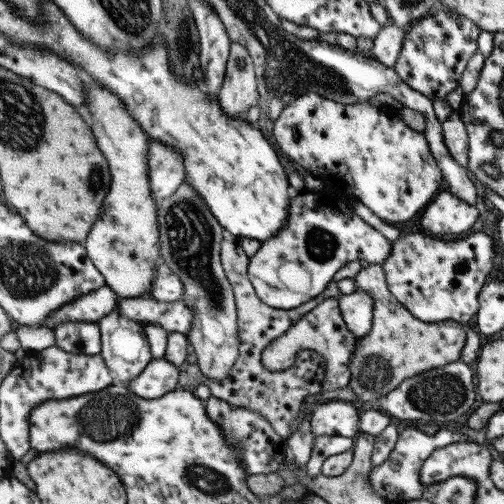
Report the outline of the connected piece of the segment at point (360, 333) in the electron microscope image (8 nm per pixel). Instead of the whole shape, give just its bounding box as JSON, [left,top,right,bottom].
[339,290,375,338]

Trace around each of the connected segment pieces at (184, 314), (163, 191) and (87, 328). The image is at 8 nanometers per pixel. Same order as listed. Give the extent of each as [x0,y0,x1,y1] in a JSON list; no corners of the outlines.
[[114,297,193,336],[148,139,185,201],[51,322,101,355]]

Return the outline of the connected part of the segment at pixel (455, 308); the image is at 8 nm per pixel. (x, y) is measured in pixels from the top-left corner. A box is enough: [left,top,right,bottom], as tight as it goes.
[381,231,494,323]

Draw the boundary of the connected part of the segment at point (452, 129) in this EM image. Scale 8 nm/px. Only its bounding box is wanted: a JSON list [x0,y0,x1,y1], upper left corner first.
[441,110,468,170]

